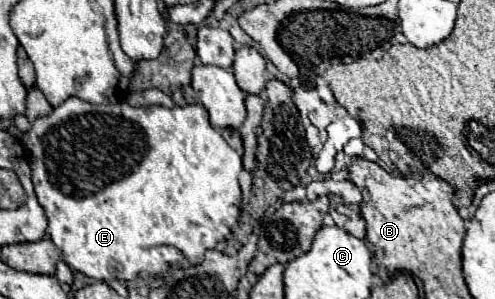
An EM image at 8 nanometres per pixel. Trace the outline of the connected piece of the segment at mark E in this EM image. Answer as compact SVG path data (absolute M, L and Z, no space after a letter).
M69 97L59 107L55 107L49 115L39 117L33 121L31 129L25 135L27 151L29 151L29 165L33 171L33 185L35 195L39 199L39 205L43 207L47 215L47 235L49 239L61 249L63 261L83 275L99 281L111 281L118 279L130 281L137 277L147 275L159 275L171 267L191 267L201 263L203 253L207 249L213 249L219 241L227 240L232 236L231 227L239 219L239 205L241 205L241 187L239 187L239 173L243 169L241 155L229 147L229 143L221 137L217 129L211 127L209 115L203 105L185 105L185 107L129 107L127 103L113 103L113 105L91 105L77 97Z

